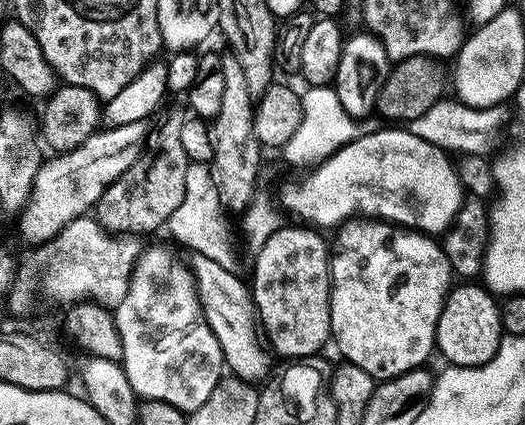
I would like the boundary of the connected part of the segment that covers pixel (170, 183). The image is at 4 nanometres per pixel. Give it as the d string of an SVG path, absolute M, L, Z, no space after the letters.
M177 110L171 111L158 126L150 129L139 160L135 160L135 164L131 164L119 180L112 182L97 202L95 217L106 230L146 236L160 226L162 229L168 223L171 212L183 204L190 161L189 154L183 148L182 129L181 114Z

